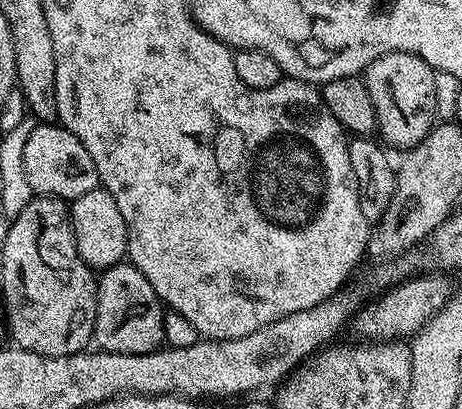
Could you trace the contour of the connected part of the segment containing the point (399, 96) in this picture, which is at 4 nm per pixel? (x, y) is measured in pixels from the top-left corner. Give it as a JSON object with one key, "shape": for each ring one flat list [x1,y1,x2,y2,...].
{"shape":[[391,52,379,56,363,72,363,81,371,96,377,117,376,133,386,147,398,146,401,152,411,150,429,135,435,122,433,112,433,75,435,71,419,56]]}

